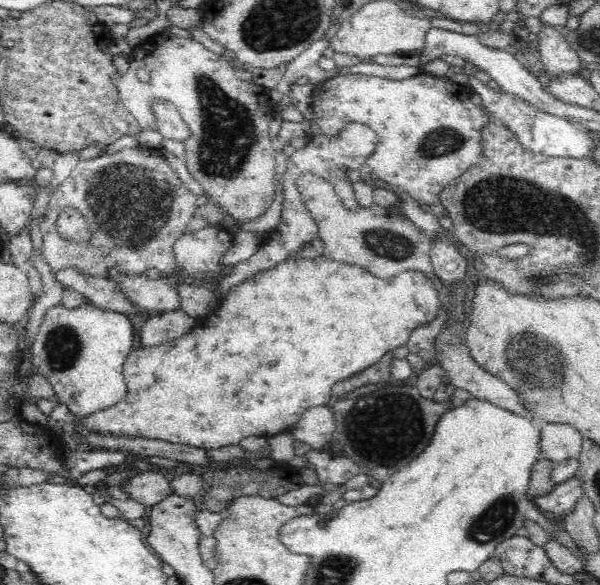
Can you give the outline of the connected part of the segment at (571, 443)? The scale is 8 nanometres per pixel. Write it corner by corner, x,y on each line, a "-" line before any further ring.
547,423
540,431
540,453
552,463
578,458
583,450
583,436
574,426

